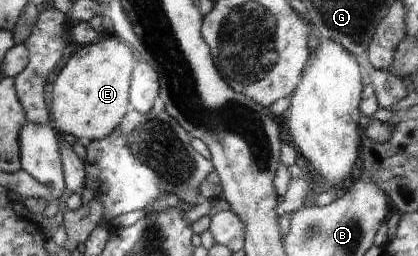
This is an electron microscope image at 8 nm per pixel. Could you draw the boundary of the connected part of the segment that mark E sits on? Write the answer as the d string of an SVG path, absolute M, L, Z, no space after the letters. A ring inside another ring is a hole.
M101 36L97 42L80 47L72 54L60 75L54 81L52 89L52 120L59 134L73 135L80 141L100 140L113 133L128 113L128 87L131 87L130 77L134 68L134 55L128 49L127 43L122 43L115 36Z

